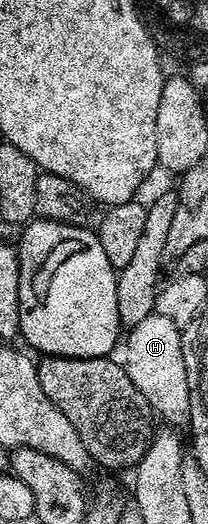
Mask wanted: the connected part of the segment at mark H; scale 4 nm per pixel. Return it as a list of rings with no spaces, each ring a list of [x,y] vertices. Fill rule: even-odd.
[[[159,313],[138,323],[129,330],[126,343],[124,364],[126,373],[137,389],[149,403],[151,410],[174,427],[187,426],[190,421],[190,388],[188,387],[187,368],[184,367],[181,328]]]

